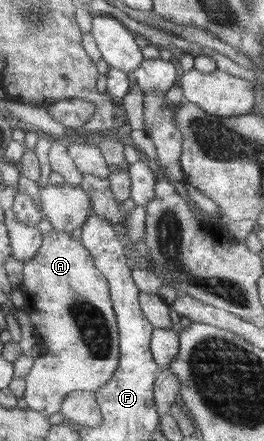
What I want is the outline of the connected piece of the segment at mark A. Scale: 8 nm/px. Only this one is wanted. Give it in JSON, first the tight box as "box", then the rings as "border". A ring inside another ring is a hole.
{"box":[20,229,118,418],"border":[[[53,229],[49,233],[44,234],[44,244],[41,245],[40,253],[37,256],[27,262],[23,262],[22,268],[23,279],[20,282],[20,287],[22,290],[22,296],[25,299],[28,305],[35,305],[35,309],[39,311],[37,315],[39,317],[33,317],[33,309],[28,309],[26,313],[33,324],[34,332],[38,331],[37,344],[41,348],[41,352],[38,358],[35,360],[32,371],[25,378],[27,389],[24,395],[24,399],[29,408],[34,409],[35,411],[45,414],[48,418],[53,417],[56,413],[59,413],[64,407],[65,398],[69,393],[73,393],[77,390],[81,391],[97,391],[105,387],[110,382],[110,379],[114,376],[114,371],[116,371],[117,362],[118,362],[118,329],[116,326],[115,314],[113,311],[113,300],[112,300],[112,289],[110,288],[108,278],[106,275],[96,266],[91,253],[84,247],[81,241],[75,241],[71,237],[70,233]]]}

